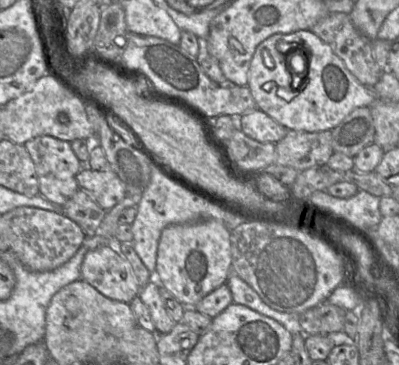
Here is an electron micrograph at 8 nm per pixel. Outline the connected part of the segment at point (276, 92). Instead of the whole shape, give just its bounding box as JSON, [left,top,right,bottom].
[247,30,377,132]

